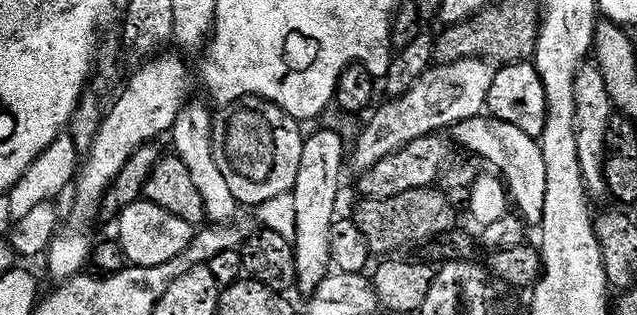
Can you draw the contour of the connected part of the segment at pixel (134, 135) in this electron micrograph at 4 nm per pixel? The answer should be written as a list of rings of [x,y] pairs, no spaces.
[[[168,53],[153,55],[133,70],[136,72],[129,77],[128,84],[121,89],[120,96],[112,103],[112,108],[109,111],[107,108],[106,114],[100,120],[100,128],[76,173],[76,192],[72,195],[72,208],[65,219],[63,216],[56,234],[48,242],[46,260],[48,259],[48,271],[53,275],[53,280],[69,279],[83,268],[80,267],[83,263],[85,266],[89,262],[94,242],[93,236],[91,237],[92,222],[97,222],[100,203],[110,181],[114,181],[118,169],[122,169],[126,157],[130,157],[130,153],[134,153],[138,145],[171,130],[175,115],[189,98],[188,71],[184,68],[183,61],[176,55],[164,54]]]

